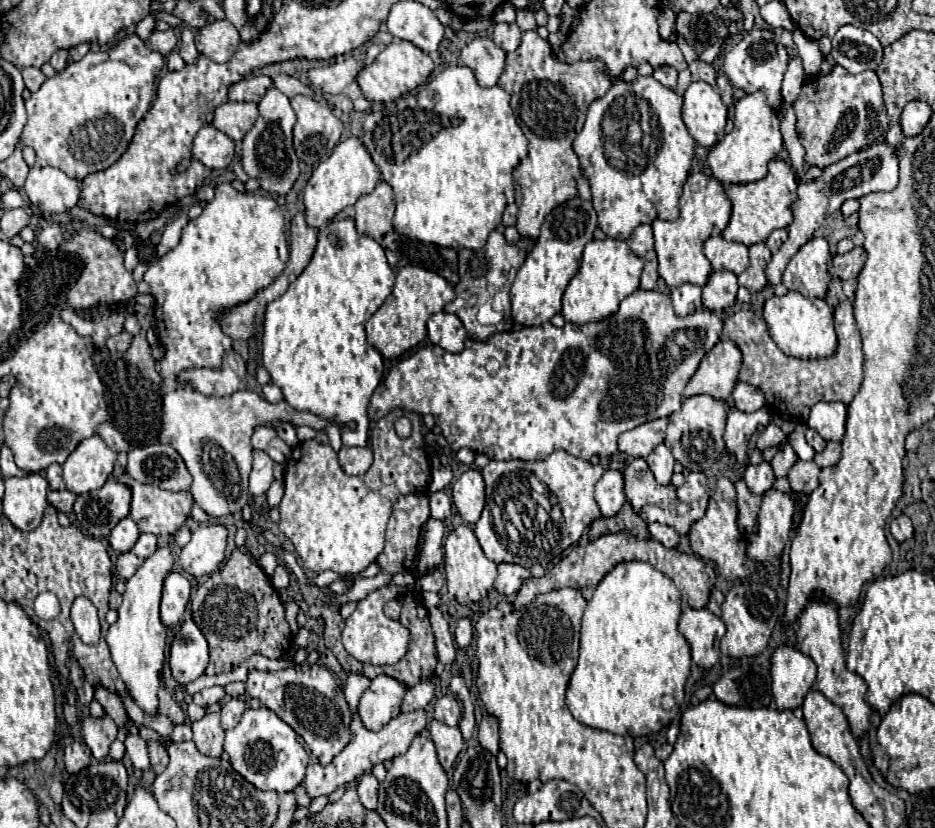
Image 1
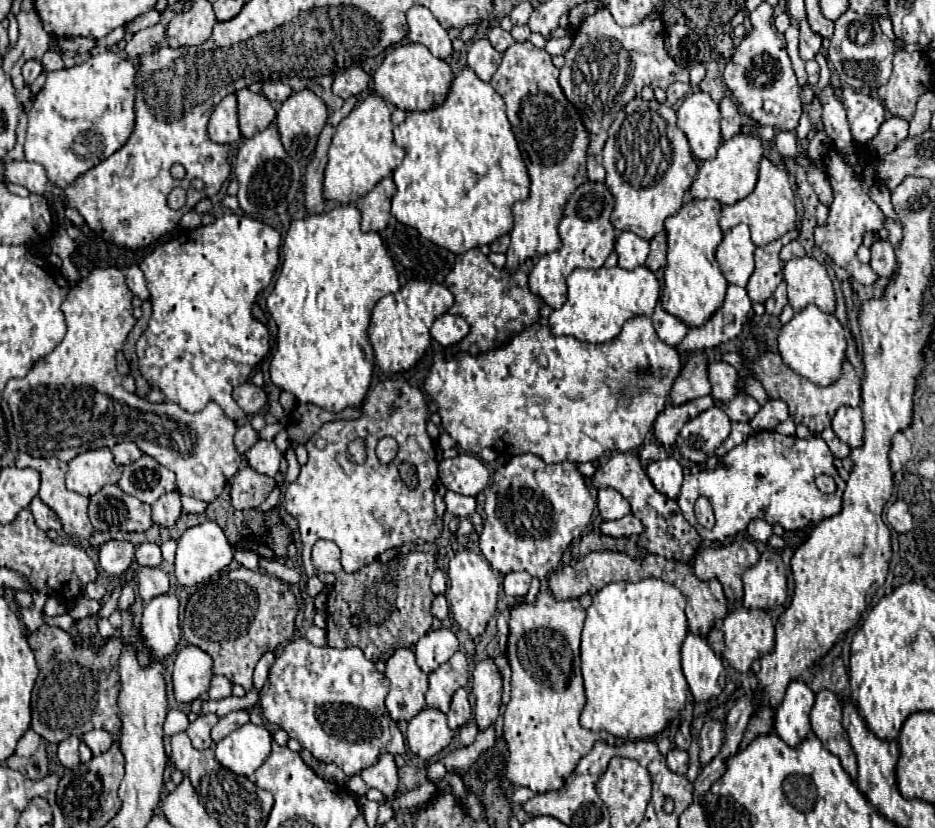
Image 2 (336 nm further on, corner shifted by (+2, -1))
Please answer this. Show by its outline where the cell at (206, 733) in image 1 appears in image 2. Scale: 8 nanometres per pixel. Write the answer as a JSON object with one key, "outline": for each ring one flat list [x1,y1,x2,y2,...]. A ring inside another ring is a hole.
{"outline":[[204,714,204,716,198,716,194,722,190,722,190,726,188,726,188,730,186,730,186,734,188,734,188,738,192,740,192,746,196,748,196,750,206,750,206,748,210,748,210,744,212,744,212,738,210,738,210,730,212,730,212,726,218,722,218,716,216,714]]}

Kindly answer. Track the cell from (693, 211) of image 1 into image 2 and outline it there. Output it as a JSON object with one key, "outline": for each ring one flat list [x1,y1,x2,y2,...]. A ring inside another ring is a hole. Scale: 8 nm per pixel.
{"outline":[[690,200,674,218,666,218,664,222,668,236,668,262,664,268,664,290,660,300,666,312,688,326,702,326,720,308,728,288,714,258,714,250,722,242,722,230,718,226,720,210,722,206,718,200]]}

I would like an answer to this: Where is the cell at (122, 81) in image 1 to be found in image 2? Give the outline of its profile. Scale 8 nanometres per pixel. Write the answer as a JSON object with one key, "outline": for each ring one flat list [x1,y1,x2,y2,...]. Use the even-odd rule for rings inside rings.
{"outline":[[100,52,72,68,48,72,48,80,28,114,26,160,42,164,58,188,72,186,78,176,124,146,134,130,134,102,136,66,118,52]]}

